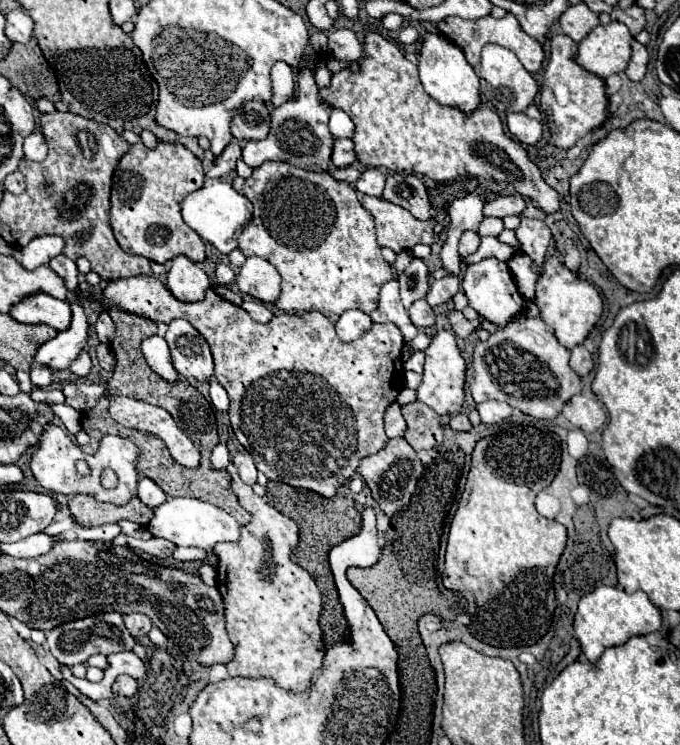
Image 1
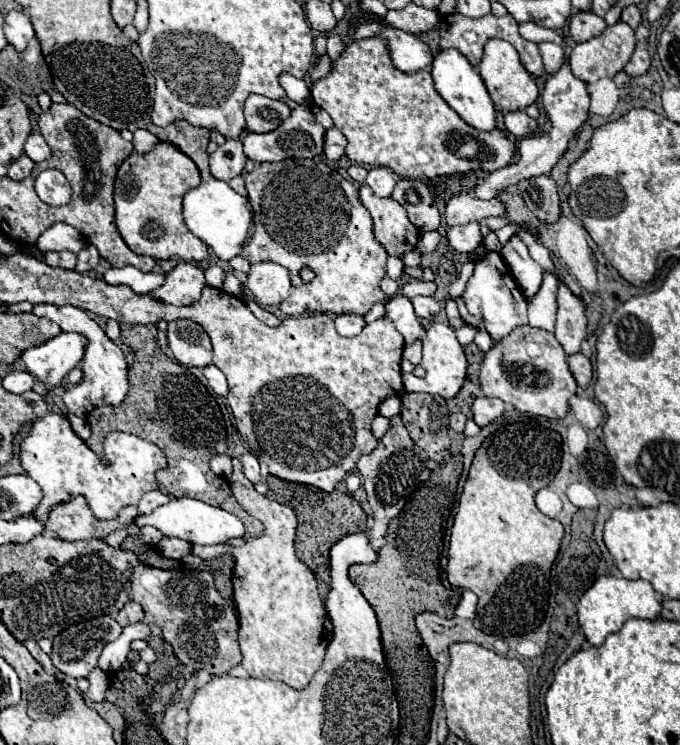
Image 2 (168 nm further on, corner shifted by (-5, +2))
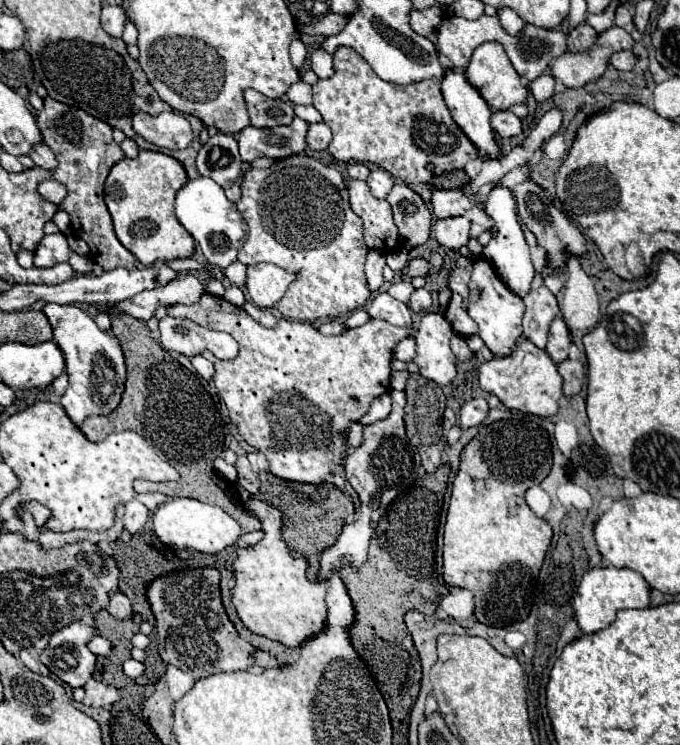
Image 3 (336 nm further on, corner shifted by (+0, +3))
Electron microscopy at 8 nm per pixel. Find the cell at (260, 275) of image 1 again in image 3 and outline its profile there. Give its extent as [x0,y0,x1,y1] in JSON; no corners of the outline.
[245,264,293,308]

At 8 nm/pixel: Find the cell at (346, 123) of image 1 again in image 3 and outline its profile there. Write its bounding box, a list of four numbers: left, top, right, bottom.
[295,106,321,122]

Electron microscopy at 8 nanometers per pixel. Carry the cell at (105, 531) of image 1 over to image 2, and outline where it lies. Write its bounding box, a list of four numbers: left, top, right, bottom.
[134,497,246,545]

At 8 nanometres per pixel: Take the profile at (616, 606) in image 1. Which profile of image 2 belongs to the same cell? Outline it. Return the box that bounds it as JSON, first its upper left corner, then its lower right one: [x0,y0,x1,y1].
[578,575,662,645]

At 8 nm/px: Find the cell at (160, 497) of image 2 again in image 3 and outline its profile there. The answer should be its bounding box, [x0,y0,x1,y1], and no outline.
[123,500,149,534]

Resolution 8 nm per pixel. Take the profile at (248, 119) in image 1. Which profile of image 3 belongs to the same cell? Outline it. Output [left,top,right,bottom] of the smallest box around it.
[245,90,293,128]

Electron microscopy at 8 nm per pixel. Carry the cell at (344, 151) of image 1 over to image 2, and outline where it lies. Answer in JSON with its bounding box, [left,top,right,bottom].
[324,129,346,161]

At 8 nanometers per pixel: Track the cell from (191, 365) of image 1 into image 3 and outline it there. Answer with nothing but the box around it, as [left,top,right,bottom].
[159,316,239,360]

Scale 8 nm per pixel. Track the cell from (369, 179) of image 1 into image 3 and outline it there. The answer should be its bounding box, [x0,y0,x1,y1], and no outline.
[367,168,393,198]

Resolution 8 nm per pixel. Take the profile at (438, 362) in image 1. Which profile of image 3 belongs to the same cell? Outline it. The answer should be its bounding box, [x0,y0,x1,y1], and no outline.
[415,314,457,386]

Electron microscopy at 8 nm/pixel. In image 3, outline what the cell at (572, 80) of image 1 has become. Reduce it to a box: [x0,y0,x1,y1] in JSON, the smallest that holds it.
[499,8,527,36]

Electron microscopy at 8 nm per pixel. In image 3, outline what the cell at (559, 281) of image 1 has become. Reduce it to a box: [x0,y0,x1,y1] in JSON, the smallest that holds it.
[545,316,571,364]

